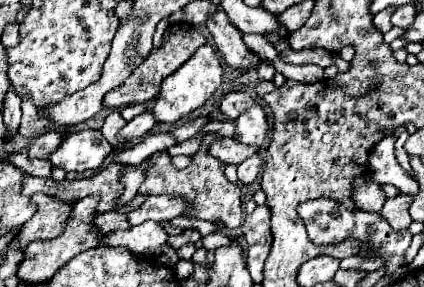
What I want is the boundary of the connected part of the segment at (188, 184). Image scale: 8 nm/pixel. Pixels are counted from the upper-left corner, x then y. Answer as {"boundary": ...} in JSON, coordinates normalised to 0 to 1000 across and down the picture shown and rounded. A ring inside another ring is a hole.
{"boundary":[[[491,470],[476,491],[476,512],[462,540],[453,540],[453,568],[439,589],[415,589],[401,568],[401,540],[392,526],[373,526],[354,547],[354,582],[349,582],[349,610],[340,617],[340,638],[330,645],[330,672],[340,679],[406,679],[406,672],[429,672],[439,686],[448,714],[448,728],[439,735],[443,756],[467,756],[467,763],[486,763],[500,777],[519,777],[538,798],[557,798],[566,791],[571,763],[575,763],[575,735],[571,735],[571,666],[557,638],[542,638],[528,610],[533,575],[519,554],[505,554],[500,540],[491,540],[491,526],[481,512],[491,512],[491,498],[500,498],[500,484],[514,470]]]}

